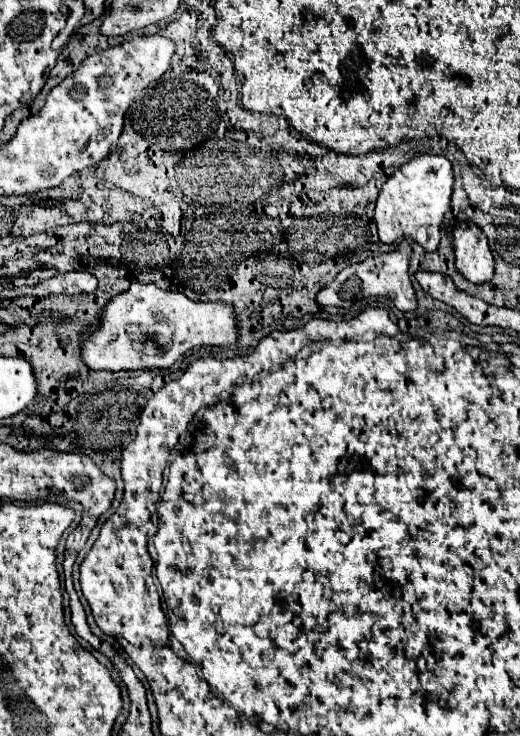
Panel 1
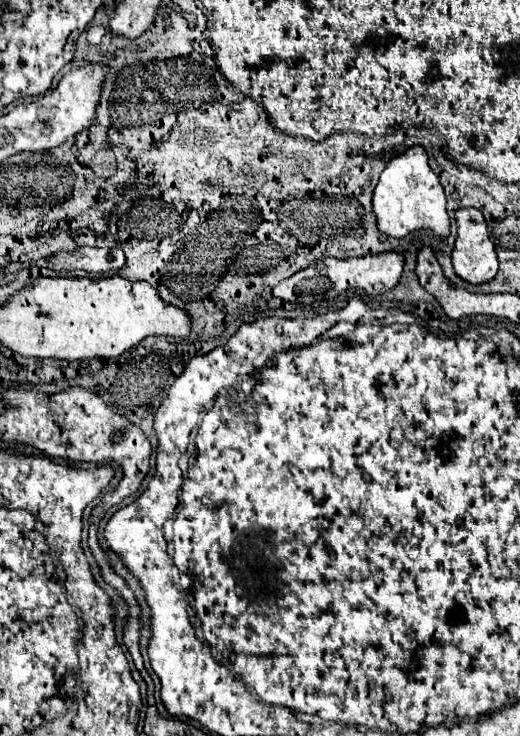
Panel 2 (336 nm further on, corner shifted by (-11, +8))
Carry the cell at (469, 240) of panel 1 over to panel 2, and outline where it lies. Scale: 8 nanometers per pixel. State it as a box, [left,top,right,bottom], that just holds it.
[453,208,497,284]

